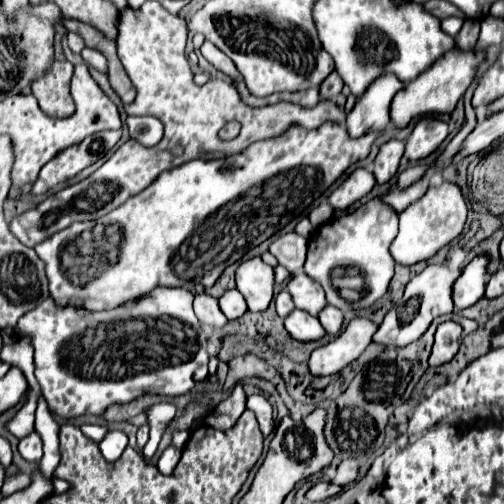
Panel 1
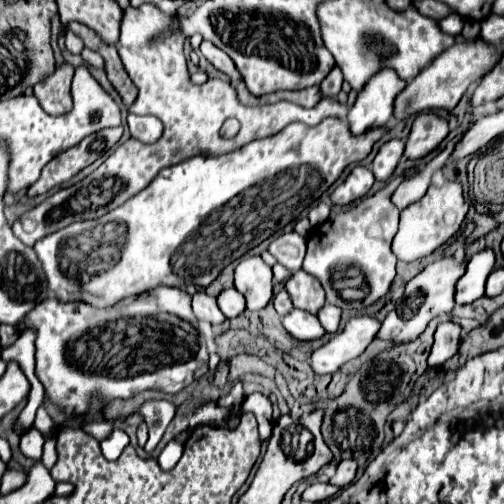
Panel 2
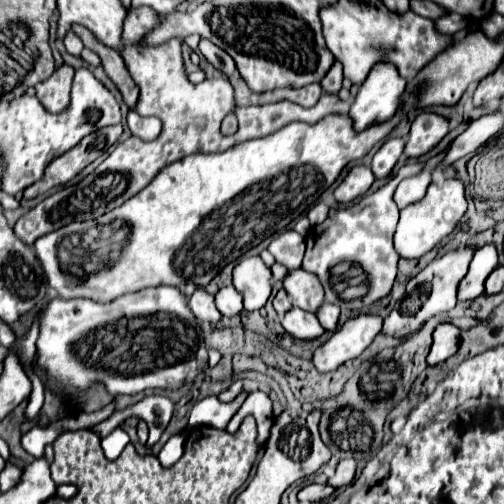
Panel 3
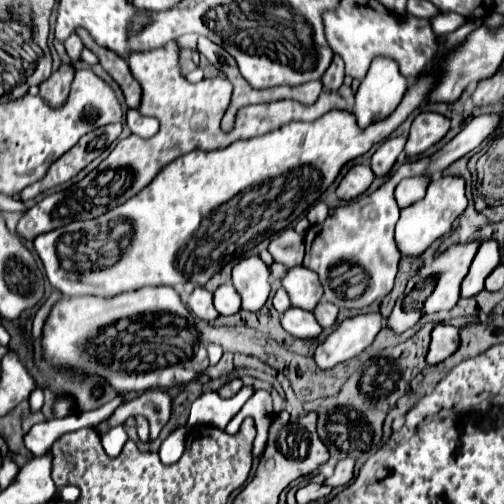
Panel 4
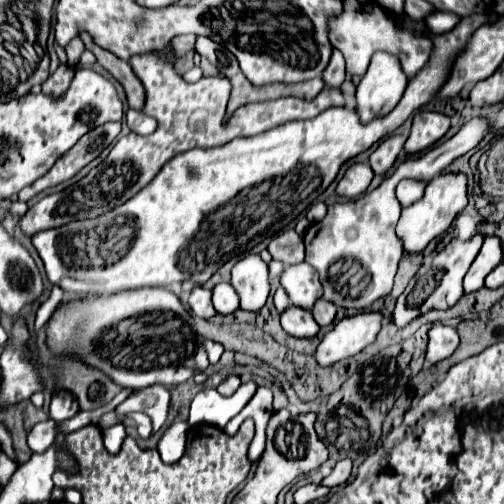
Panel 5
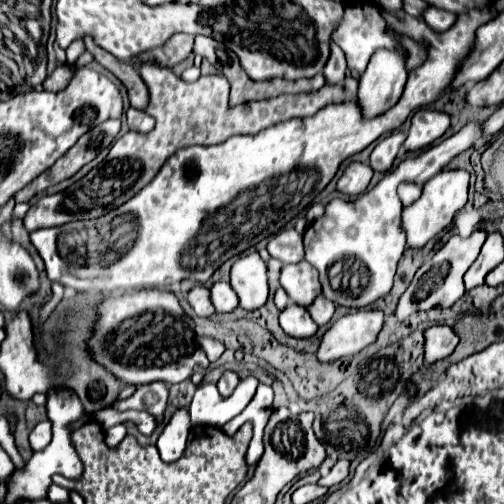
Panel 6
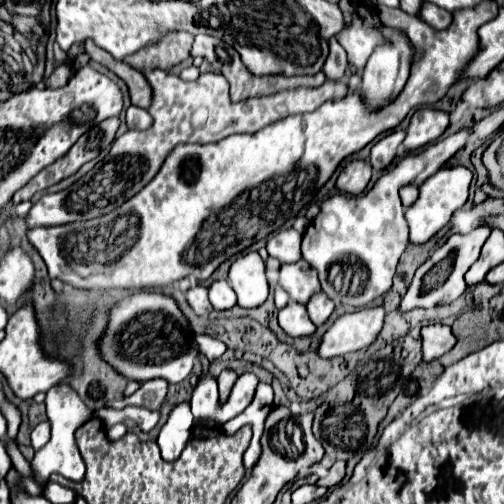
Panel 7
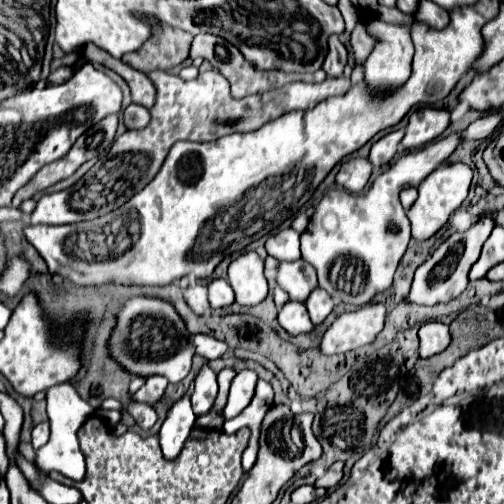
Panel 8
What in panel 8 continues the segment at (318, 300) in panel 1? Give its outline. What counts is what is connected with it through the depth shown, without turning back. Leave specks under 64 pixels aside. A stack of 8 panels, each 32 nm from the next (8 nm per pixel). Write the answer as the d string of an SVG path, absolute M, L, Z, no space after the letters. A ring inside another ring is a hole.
M304 260L280 262L276 272L276 282L282 290L288 292L290 300L306 302L308 294L318 286L314 268Z

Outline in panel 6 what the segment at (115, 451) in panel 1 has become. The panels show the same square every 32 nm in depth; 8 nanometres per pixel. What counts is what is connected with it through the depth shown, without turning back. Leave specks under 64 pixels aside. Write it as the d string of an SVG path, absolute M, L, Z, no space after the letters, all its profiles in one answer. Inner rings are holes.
M116 424L116 426L112 426L112 428L106 430L106 444L108 444L110 448L114 448L114 446L120 444L120 440L122 440L124 436L126 436L126 426L124 426L124 424Z

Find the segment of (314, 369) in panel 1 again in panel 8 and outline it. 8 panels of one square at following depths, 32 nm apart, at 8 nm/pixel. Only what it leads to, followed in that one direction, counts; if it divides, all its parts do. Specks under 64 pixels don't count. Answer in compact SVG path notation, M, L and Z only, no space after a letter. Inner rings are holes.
M370 302L360 310L340 314L322 336L320 350L324 354L344 354L370 344L382 330L384 316L386 306L382 302Z

